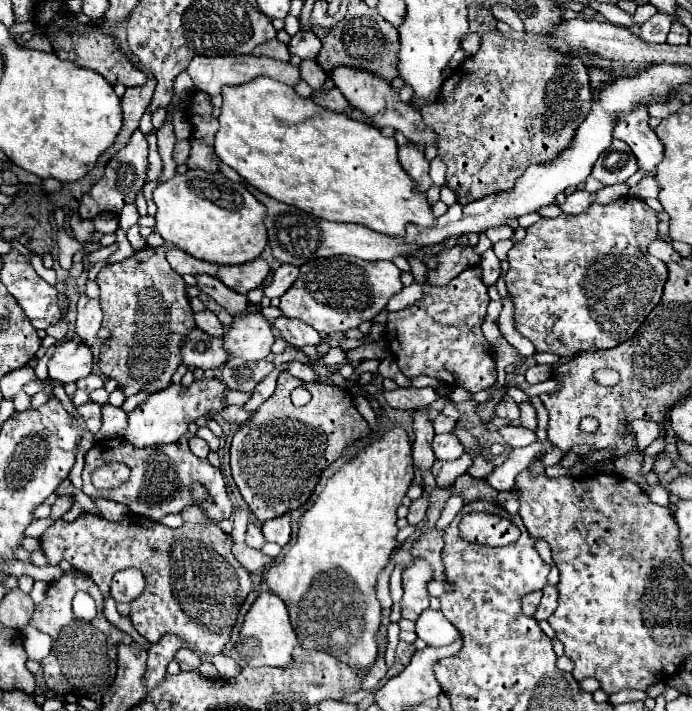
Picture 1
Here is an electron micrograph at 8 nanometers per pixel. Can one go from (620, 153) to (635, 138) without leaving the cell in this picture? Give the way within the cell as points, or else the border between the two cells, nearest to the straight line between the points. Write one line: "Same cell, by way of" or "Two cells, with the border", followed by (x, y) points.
Two cells, with the border (614, 139), (624, 141), (625, 143), (627, 143), (627, 145), (629, 145), (631, 151), (633, 152), (633, 155), (636, 157), (639, 170)

